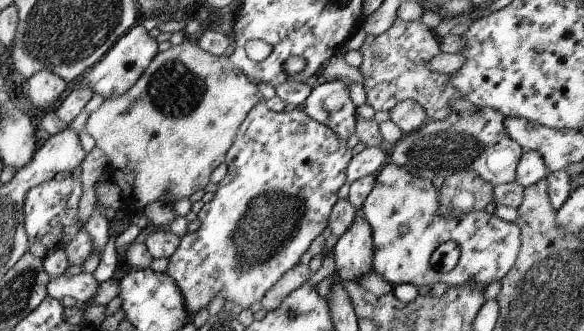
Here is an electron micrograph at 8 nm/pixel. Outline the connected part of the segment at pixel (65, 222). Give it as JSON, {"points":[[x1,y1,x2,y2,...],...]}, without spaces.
{"points":[[71,177,64,181,50,180,27,191,22,204,23,228,28,242,28,253,43,260,55,251,63,250,83,229,77,221,78,201,82,184]]}

